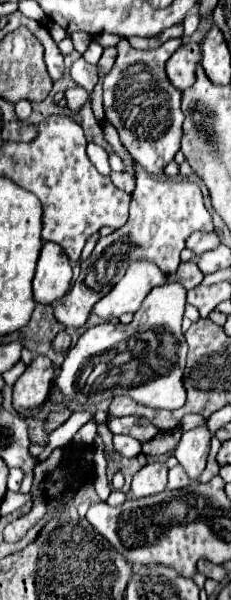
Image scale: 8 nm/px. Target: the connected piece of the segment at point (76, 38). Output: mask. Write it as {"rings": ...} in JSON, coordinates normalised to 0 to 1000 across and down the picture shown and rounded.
{"rings":[[[355,52],[312,55],[303,65],[312,65],[312,72],[320,72],[320,82],[329,82],[346,92],[381,82],[381,75],[390,75],[390,68],[398,68],[398,62],[390,62],[381,55],[355,55]]]}

